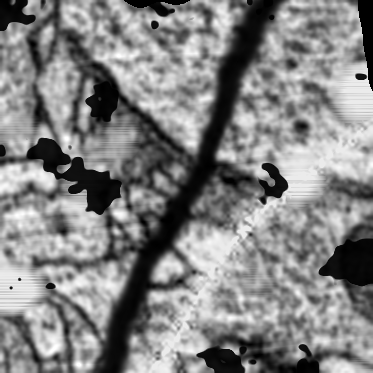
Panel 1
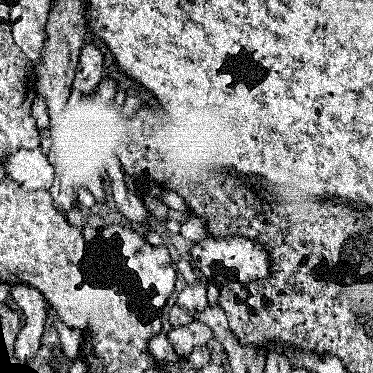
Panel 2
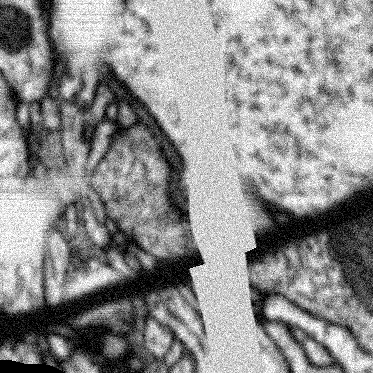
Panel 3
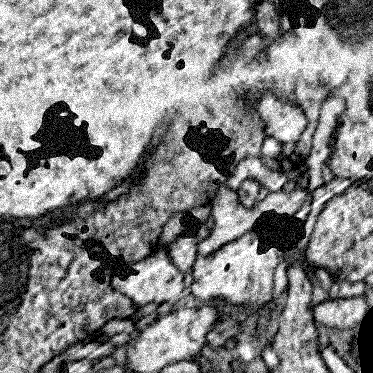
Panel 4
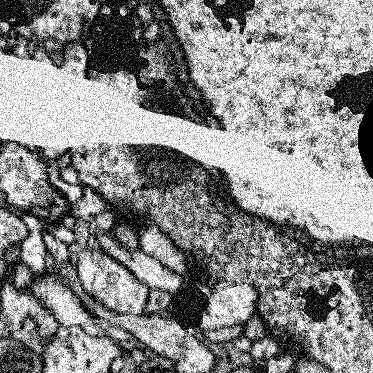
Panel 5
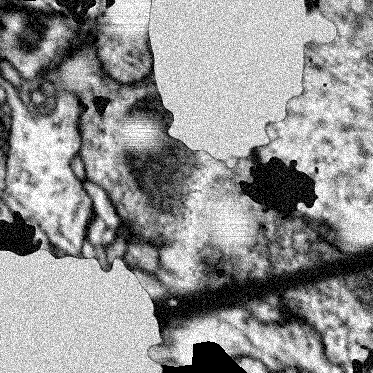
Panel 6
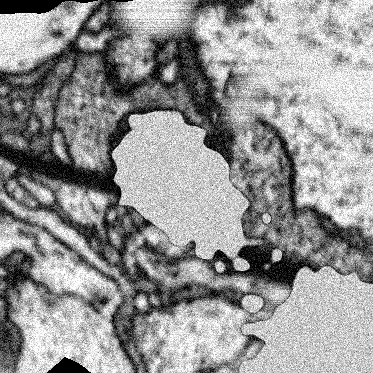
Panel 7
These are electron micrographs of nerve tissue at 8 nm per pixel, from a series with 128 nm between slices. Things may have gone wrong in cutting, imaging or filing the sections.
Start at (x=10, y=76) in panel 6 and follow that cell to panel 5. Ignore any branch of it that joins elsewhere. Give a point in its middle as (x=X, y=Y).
(x=21, y=49)

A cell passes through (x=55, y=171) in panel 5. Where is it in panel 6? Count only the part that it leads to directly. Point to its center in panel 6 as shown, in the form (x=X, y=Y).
(x=97, y=228)

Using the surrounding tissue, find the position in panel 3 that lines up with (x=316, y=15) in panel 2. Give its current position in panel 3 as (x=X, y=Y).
(x=336, y=24)

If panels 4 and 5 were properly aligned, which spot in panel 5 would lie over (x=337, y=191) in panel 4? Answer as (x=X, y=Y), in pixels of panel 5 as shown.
(x=4, y=209)

